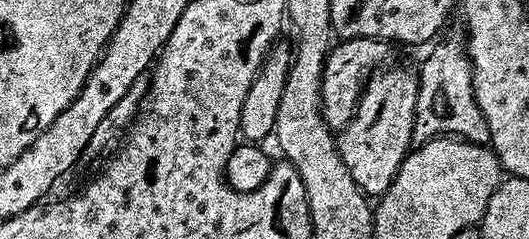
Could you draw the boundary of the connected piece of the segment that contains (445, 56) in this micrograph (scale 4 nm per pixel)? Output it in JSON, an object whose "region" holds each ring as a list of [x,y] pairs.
{"region":[[[452,37],[439,41],[431,46],[432,54],[425,59],[424,66],[418,69],[412,145],[425,145],[435,137],[451,136],[472,145],[488,145],[490,131],[472,90],[472,71],[465,46],[461,42],[459,45]]]}

